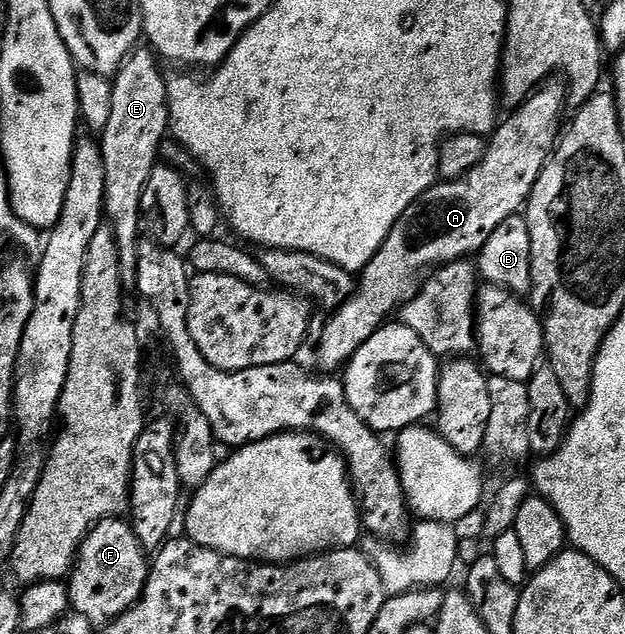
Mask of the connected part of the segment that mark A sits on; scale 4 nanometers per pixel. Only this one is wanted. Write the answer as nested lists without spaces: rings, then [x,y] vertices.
[[[549,80],[538,86],[510,113],[513,115],[506,122],[504,119],[494,129],[485,147],[483,160],[479,160],[479,164],[475,164],[471,172],[467,172],[462,178],[434,182],[431,189],[423,192],[423,196],[419,196],[419,200],[415,200],[415,204],[411,204],[411,208],[403,212],[395,228],[391,228],[387,240],[383,240],[383,248],[379,248],[379,252],[375,252],[372,260],[360,271],[353,295],[341,305],[340,310],[334,310],[328,315],[329,323],[322,328],[321,339],[317,342],[317,362],[322,366],[322,371],[337,372],[348,364],[359,347],[371,340],[374,332],[386,325],[421,289],[422,275],[438,266],[446,266],[449,262],[460,262],[476,256],[483,244],[487,244],[491,232],[495,232],[495,228],[499,228],[503,220],[524,211],[535,188],[535,180],[539,180],[559,141],[563,130],[561,113],[564,110],[567,110],[567,86],[564,81]]]

